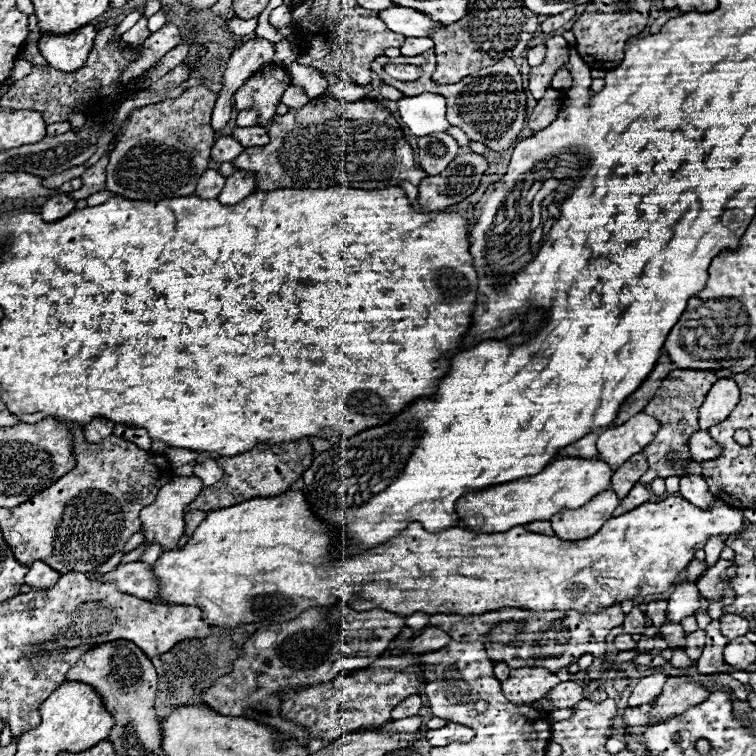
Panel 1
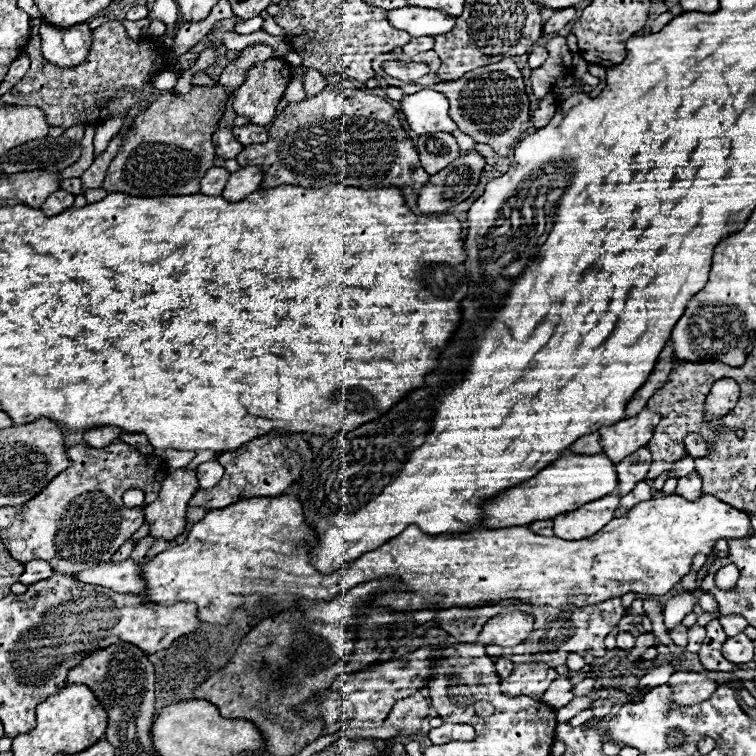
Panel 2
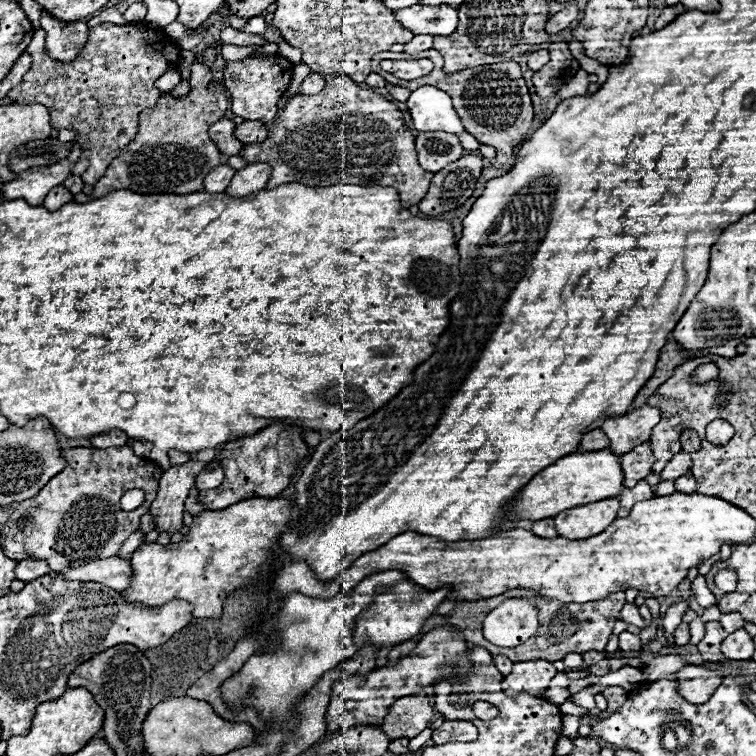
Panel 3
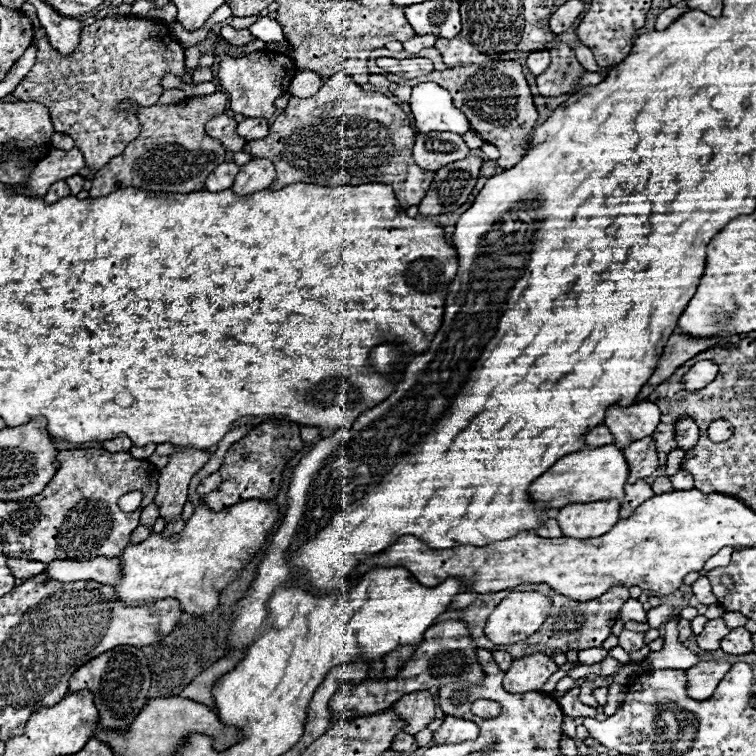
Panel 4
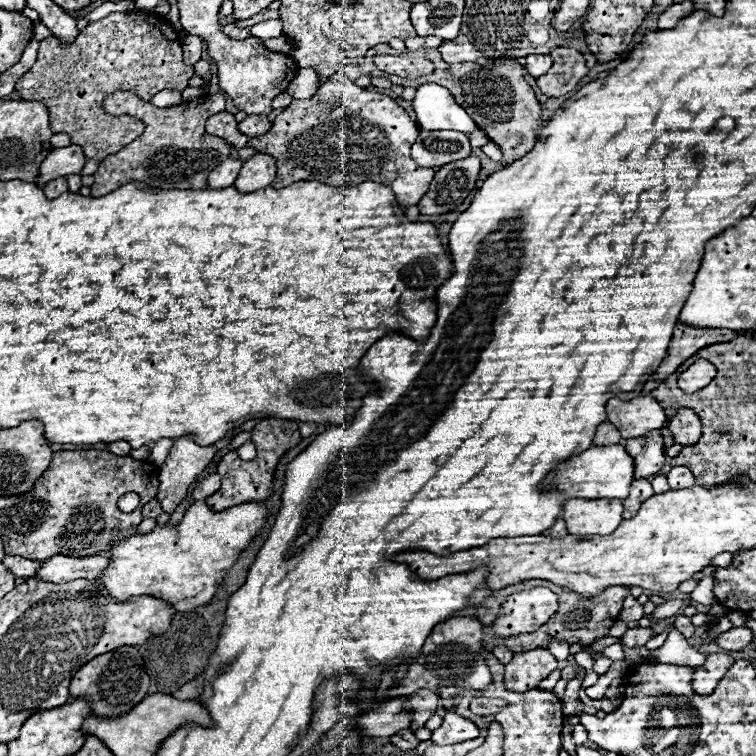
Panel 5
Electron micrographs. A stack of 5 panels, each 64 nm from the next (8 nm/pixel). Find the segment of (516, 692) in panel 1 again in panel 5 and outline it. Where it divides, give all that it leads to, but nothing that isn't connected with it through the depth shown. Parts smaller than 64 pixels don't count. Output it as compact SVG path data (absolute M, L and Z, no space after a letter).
M544 648L514 654L512 662L506 666L504 684L512 692L528 692L538 688L538 684L548 678L554 670L558 670L558 662Z

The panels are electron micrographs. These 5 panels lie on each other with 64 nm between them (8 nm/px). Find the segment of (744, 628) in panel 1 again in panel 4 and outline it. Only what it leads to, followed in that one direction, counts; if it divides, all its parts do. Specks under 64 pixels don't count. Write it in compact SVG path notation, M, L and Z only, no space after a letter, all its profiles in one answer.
M726 612L724 616L724 622L726 622L726 626L732 630L732 628L740 628L740 626L744 626L746 624L746 616L742 616L740 612Z

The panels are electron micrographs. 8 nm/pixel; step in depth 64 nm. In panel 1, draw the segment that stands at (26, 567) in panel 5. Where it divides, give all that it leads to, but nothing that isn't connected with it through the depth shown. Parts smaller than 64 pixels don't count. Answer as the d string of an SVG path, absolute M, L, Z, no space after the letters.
M40 560L30 564L30 572L26 576L28 586L44 590L44 588L52 588L58 580L60 580L60 574L56 570L52 570L48 564L44 564Z

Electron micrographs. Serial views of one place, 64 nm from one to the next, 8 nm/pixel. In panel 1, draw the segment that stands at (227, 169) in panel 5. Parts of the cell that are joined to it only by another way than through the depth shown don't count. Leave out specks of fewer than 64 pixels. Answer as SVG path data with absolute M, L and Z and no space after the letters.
M206 170L206 172L200 176L198 184L196 184L194 196L202 198L202 200L206 200L206 198L218 198L224 182L226 182L226 178L222 178L222 176L218 174L218 170Z

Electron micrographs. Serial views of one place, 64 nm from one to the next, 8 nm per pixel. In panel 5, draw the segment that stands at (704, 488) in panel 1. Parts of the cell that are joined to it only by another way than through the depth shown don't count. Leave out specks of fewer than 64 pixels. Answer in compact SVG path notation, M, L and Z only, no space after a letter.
M674 466L668 474L670 488L688 488L694 484L694 476L686 466Z

